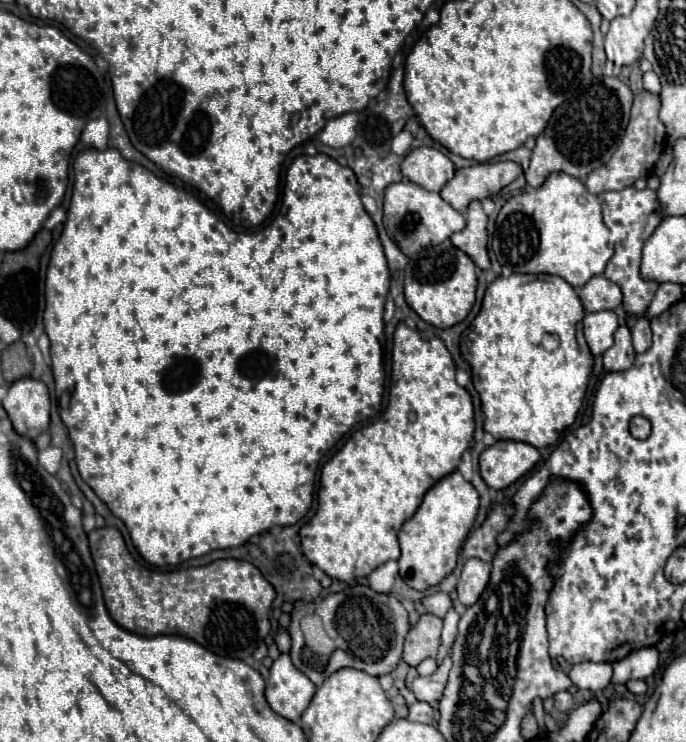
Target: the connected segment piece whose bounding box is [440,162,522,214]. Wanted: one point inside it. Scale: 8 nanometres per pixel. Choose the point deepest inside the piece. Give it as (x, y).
(481, 181)

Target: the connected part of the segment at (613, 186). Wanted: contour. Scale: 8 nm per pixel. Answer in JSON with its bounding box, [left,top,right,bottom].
[586,90,666,194]

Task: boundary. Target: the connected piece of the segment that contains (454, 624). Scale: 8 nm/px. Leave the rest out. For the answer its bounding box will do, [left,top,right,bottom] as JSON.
[438,610,458,662]

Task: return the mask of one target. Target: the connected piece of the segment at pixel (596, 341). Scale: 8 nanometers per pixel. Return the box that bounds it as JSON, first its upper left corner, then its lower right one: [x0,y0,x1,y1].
[584,312,618,356]

